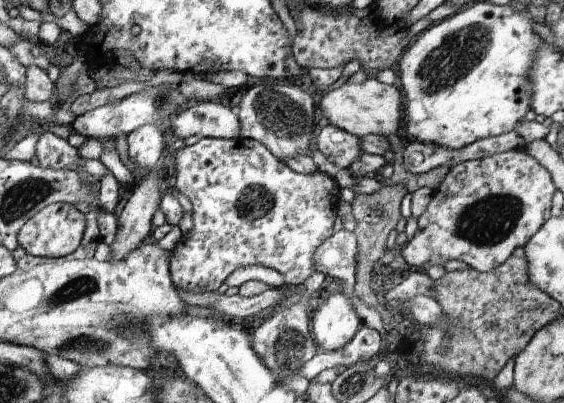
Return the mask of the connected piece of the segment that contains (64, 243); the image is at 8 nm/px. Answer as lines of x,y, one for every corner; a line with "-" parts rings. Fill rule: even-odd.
55,202
36,213
17,234
19,245
31,256
39,256
47,261
71,258
81,245
86,228
85,214
77,210
75,204

